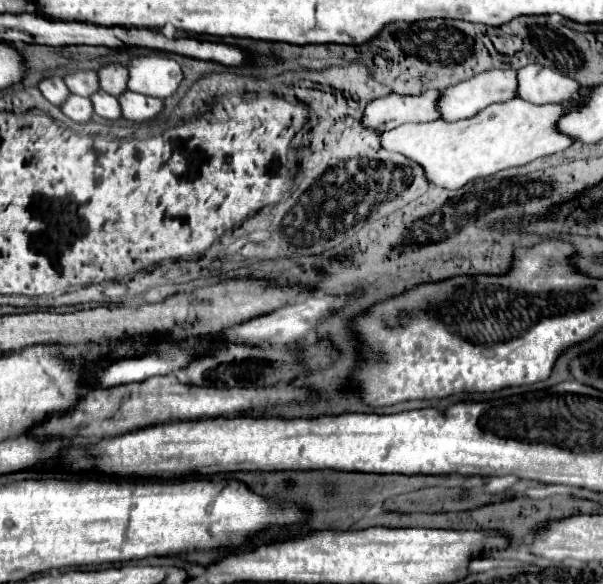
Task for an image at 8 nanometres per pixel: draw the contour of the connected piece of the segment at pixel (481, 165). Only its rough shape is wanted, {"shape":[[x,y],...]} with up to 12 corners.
{"shape":[[494,103],[406,123],[382,149],[460,189],[564,151],[564,105]]}

